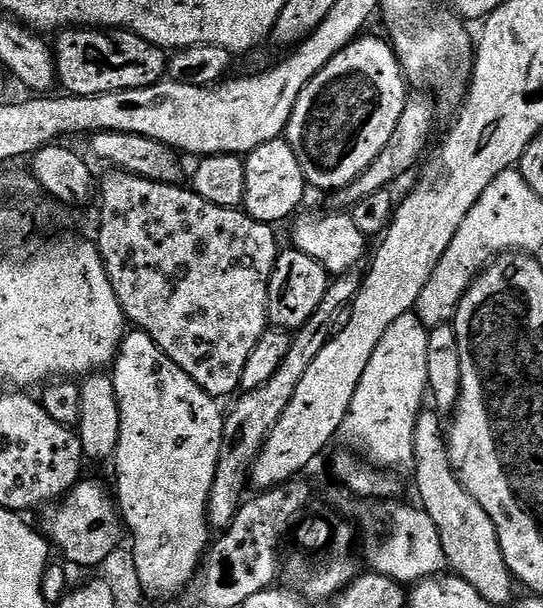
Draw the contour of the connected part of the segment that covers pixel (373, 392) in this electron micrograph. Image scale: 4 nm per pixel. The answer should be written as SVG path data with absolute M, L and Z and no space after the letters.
M415 313L399 317L384 333L380 345L376 345L376 353L372 353L372 361L368 361L368 369L364 369L364 377L360 377L360 385L356 389L356 397L352 397L352 405L348 409L348 417L344 417L344 425L340 439L347 448L361 453L373 466L383 468L391 473L409 472L414 465L414 434L418 414L424 410L428 399L428 341L430 331L421 323Z

